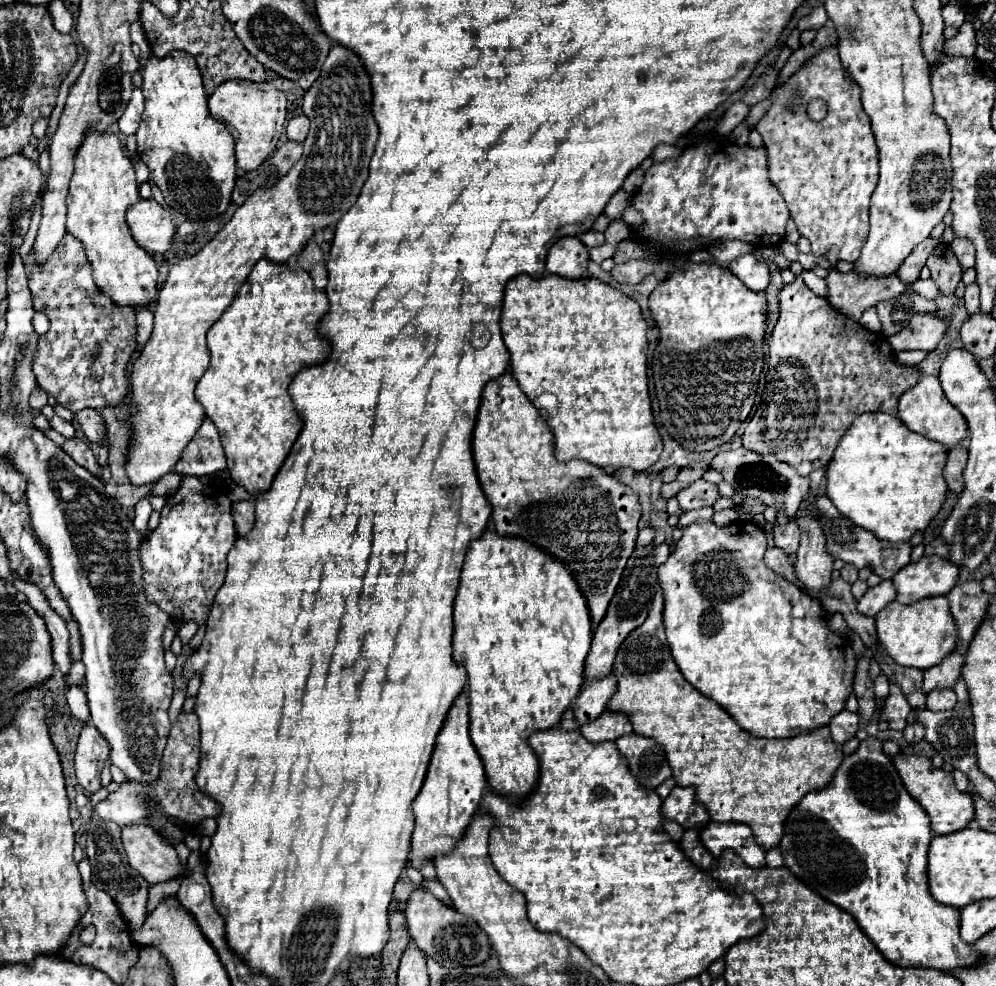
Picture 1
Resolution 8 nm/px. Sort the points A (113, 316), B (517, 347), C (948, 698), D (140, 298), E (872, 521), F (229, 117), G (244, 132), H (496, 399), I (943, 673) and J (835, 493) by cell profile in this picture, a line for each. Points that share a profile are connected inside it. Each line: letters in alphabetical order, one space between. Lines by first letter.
A
B
C
D
E J
F G
H
I

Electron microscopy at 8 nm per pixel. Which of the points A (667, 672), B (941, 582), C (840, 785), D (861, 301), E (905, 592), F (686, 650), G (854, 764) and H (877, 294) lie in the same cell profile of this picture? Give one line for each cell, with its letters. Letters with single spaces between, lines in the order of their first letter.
A
B E
C G
D H
F

